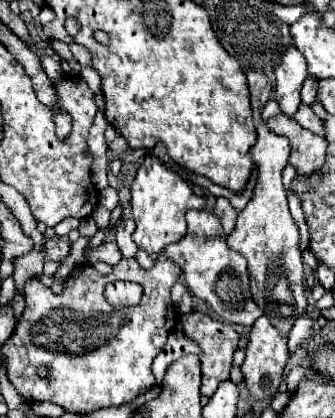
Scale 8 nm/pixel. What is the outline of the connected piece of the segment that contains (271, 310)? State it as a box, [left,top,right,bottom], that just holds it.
[227,70,307,332]

